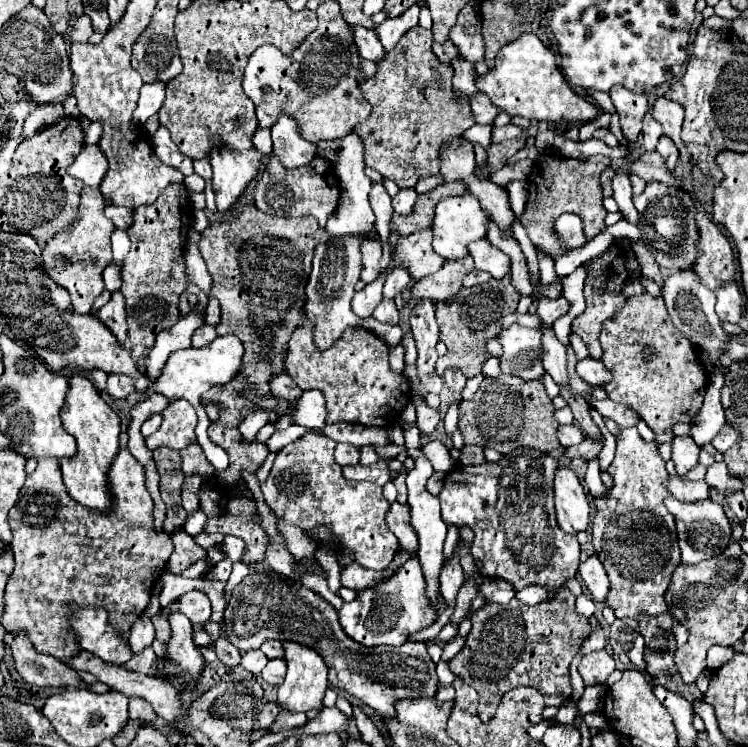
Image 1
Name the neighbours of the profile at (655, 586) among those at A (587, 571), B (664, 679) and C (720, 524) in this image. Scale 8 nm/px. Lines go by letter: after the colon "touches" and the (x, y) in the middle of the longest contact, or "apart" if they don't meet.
A: touches (606, 574)
B: touches (650, 616)
C: touches (675, 526)

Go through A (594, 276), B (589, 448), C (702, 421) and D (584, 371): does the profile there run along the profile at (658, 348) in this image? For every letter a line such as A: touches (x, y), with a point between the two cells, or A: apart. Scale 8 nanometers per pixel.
A: touches (603, 326)
B: apart
C: touches (703, 398)
D: touches (608, 370)

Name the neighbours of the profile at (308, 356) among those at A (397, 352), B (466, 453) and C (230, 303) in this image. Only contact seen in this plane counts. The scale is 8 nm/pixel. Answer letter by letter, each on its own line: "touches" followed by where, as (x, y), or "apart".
A: touches (390, 365)
B: apart
C: touches (288, 341)

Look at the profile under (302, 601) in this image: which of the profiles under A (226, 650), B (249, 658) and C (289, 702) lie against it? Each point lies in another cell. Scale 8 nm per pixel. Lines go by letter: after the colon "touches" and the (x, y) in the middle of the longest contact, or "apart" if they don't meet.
A: touches (228, 639)
B: touches (250, 650)
C: touches (315, 651)

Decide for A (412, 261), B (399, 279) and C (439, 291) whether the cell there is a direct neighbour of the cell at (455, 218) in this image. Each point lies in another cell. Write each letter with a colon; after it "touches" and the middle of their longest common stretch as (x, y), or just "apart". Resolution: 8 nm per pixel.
A: touches (433, 246)
B: apart
C: touches (457, 258)

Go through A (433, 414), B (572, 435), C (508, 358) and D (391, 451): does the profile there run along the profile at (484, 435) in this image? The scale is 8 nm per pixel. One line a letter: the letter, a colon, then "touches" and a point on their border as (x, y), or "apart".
A: apart
B: touches (556, 435)
C: touches (521, 377)
D: apart

